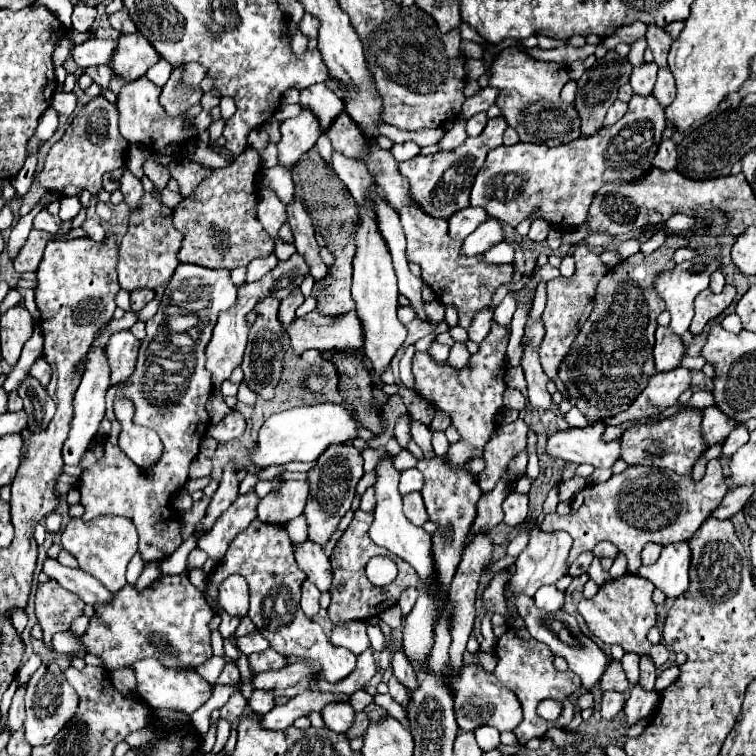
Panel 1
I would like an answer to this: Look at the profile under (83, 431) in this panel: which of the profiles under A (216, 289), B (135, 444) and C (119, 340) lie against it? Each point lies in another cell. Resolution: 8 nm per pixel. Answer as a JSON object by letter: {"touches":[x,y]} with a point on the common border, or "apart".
{"A":{"touches":[105,401]},"B":"apart","C":{"touches":[109,364]}}

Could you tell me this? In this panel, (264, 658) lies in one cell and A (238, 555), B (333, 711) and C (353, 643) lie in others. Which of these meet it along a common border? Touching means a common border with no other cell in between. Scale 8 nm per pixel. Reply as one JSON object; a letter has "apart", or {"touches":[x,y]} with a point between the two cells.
{"A":{"touches":[280,652]},"B":"apart","C":"apart"}

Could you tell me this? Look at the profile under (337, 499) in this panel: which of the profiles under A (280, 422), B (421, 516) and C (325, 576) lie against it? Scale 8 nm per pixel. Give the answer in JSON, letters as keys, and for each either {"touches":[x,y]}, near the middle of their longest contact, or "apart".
{"A":{"touches":[331,446]},"B":"apart","C":{"touches":[315,542]}}

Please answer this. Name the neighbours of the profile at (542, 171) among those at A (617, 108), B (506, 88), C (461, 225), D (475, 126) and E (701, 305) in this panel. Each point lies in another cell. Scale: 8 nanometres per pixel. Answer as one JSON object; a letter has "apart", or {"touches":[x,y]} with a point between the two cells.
{"A":{"touches":[620,119]},"B":{"touches":[547,144]},"C":{"touches":[482,208]},"D":"apart","E":"apart"}

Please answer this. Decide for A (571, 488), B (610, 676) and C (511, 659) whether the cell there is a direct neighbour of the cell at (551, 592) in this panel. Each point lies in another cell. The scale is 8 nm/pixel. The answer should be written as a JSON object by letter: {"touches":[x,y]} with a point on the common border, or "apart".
{"A":"apart","B":"apart","C":"apart"}

